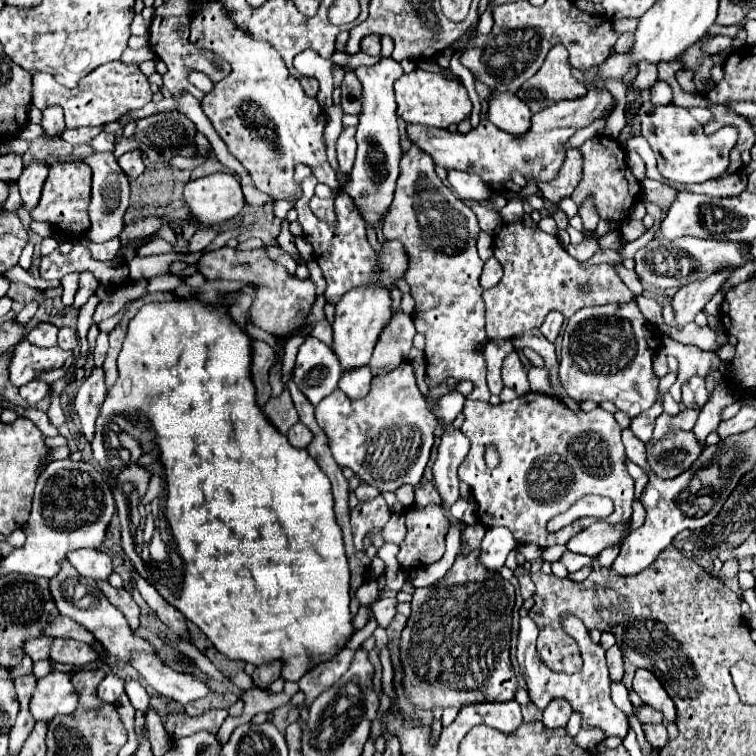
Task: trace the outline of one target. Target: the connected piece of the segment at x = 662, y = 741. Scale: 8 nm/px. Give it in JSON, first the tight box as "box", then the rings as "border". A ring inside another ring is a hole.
{"box":[643,724,669,748],"border":[[[657,724],[657,726],[643,726],[645,734],[647,734],[647,740],[651,742],[653,748],[663,748],[667,742],[669,742],[669,736],[667,736],[667,730],[663,724]]]}

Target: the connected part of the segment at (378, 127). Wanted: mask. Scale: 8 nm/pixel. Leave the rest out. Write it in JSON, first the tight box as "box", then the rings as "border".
{"box":[345,58,403,226],"border":[[[381,58],[373,66],[357,66],[355,76],[359,78],[361,90],[361,112],[357,124],[357,158],[351,170],[351,180],[345,192],[355,200],[361,216],[377,226],[381,212],[391,206],[395,182],[399,176],[399,160],[401,160],[401,146],[399,146],[399,124],[397,124],[397,104],[393,84],[403,74],[403,68],[393,58]]]}

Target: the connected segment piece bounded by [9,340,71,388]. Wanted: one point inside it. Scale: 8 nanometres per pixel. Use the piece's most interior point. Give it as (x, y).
(27, 360)

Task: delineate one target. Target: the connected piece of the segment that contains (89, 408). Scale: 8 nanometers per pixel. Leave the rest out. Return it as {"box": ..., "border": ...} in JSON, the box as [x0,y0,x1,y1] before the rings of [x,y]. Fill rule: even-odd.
{"box":[75,368,105,440],"border":[[[93,368],[89,378],[81,384],[77,398],[75,398],[75,410],[83,424],[83,434],[87,440],[93,438],[95,432],[95,418],[99,416],[99,404],[105,398],[105,372],[103,368]]]}

